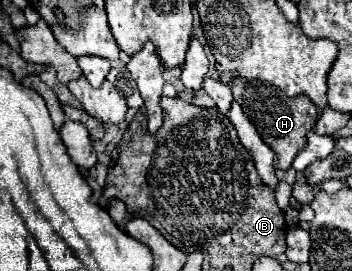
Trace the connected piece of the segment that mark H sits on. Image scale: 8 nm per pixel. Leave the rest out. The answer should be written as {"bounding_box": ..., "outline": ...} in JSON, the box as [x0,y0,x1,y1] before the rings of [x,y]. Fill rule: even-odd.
{"bounding_box":[232,78,318,170],"outline":[[[236,78],[232,94],[234,100],[242,106],[248,120],[256,126],[262,140],[276,152],[276,166],[282,170],[290,168],[296,154],[306,146],[306,132],[312,130],[318,118],[316,104],[306,94],[290,98],[280,88],[274,88],[274,84],[266,84],[264,80]]]}

